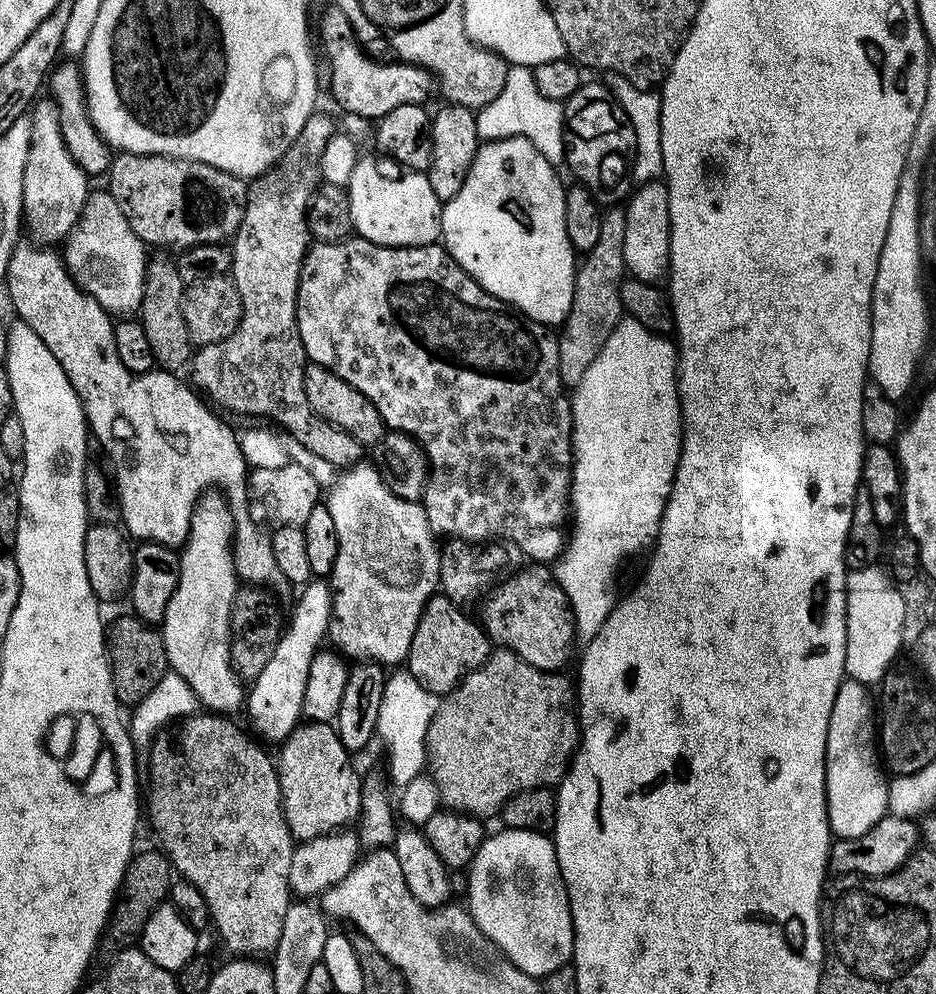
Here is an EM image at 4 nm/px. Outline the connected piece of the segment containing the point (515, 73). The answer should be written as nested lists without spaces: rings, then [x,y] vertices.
[[[509,65],[503,88],[493,102],[476,112],[476,134],[483,141],[504,137],[526,137],[536,150],[554,166],[564,161],[564,111],[561,101],[543,98],[535,92],[534,76],[527,65]]]

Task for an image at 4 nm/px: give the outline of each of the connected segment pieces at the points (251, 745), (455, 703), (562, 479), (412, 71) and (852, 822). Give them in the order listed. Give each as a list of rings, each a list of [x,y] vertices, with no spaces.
[[[193,714],[190,716],[185,716],[179,722],[173,722],[168,724],[167,727],[161,728],[155,735],[155,739],[152,741],[150,747],[147,749],[148,753],[148,820],[152,823],[152,828],[156,831],[156,836],[160,839],[159,847],[162,849],[165,856],[168,857],[168,863],[172,865],[173,869],[183,879],[189,880],[194,886],[198,886],[198,891],[201,892],[202,898],[206,898],[206,906],[208,907],[208,914],[210,917],[211,927],[214,929],[216,927],[216,932],[220,935],[220,940],[229,948],[229,953],[235,954],[240,958],[260,958],[265,954],[271,954],[275,952],[278,946],[278,938],[282,938],[282,922],[286,919],[286,910],[288,909],[290,901],[293,899],[294,893],[292,887],[290,886],[290,862],[292,861],[292,850],[294,847],[294,841],[290,830],[286,826],[286,818],[284,817],[284,811],[282,810],[282,802],[280,801],[280,783],[278,782],[278,774],[276,773],[276,766],[273,757],[267,756],[264,753],[265,745],[263,743],[257,742],[247,731],[243,732],[236,724],[231,724],[229,717],[224,714]]]
[[[503,650],[493,651],[488,661],[478,666],[464,680],[461,680],[451,692],[441,699],[437,712],[429,724],[428,733],[425,736],[425,750],[427,752],[426,768],[436,783],[436,789],[440,796],[440,803],[445,809],[454,812],[465,812],[467,816],[485,818],[484,816],[495,817],[503,808],[504,803],[514,794],[518,794],[527,788],[546,788],[559,785],[564,779],[564,773],[568,771],[568,765],[578,747],[578,696],[574,691],[574,684],[564,677],[564,674],[555,672],[543,672],[530,662],[522,662],[512,652]]]
[[[357,235],[340,241],[316,242],[309,247],[304,255],[304,265],[300,267],[296,325],[304,355],[311,363],[328,368],[354,386],[354,390],[361,392],[376,407],[391,431],[404,432],[423,448],[428,459],[428,479],[422,505],[433,537],[444,536],[465,542],[507,542],[522,555],[529,556],[527,559],[532,562],[552,562],[559,557],[566,543],[566,521],[570,516],[572,494],[572,401],[560,382],[557,337],[553,333],[551,336],[545,325],[535,324],[498,297],[490,295],[470,273],[461,270],[443,243],[391,248]]]
[[[329,6],[321,14],[320,44],[328,59],[328,84],[332,87],[332,96],[345,108],[345,113],[363,118],[379,118],[390,114],[390,110],[397,106],[424,104],[432,92],[433,73],[419,64],[379,64],[378,61],[371,60],[364,53],[367,51],[356,39],[346,14],[340,8]]]
[[[845,678],[834,698],[834,710],[830,710],[830,726],[826,734],[826,806],[828,824],[833,837],[858,838],[866,834],[888,812],[887,790],[889,781],[882,767],[882,757],[878,751],[878,708],[869,685]]]

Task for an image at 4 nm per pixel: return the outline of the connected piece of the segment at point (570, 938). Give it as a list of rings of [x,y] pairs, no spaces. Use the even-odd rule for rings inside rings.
[[[504,828],[485,835],[478,854],[474,854],[466,869],[466,911],[488,941],[514,962],[518,970],[542,978],[550,970],[569,963],[574,950],[574,922],[570,914],[570,902],[566,886],[562,882],[560,867],[556,861],[555,843],[543,832]]]

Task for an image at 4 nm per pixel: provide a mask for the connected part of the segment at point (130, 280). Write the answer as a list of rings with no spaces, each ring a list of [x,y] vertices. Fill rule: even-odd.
[[[107,190],[93,191],[80,212],[80,219],[75,228],[69,233],[62,244],[62,259],[64,266],[72,275],[72,280],[94,302],[98,302],[109,314],[132,314],[139,309],[143,300],[144,276],[147,270],[149,253],[146,252],[144,241],[134,234],[130,222],[126,222],[126,216],[114,202],[114,198]]]

